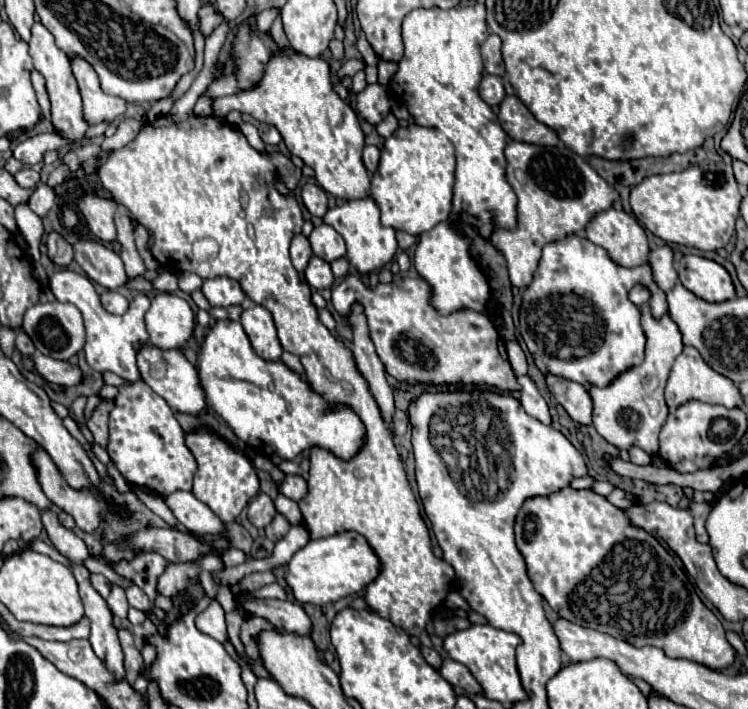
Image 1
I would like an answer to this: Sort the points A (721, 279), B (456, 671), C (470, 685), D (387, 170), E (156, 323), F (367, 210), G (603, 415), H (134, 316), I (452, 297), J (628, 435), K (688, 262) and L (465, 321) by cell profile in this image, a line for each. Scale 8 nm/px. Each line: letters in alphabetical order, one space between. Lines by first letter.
A K
B C
D
E
F
G J
H
I
L

